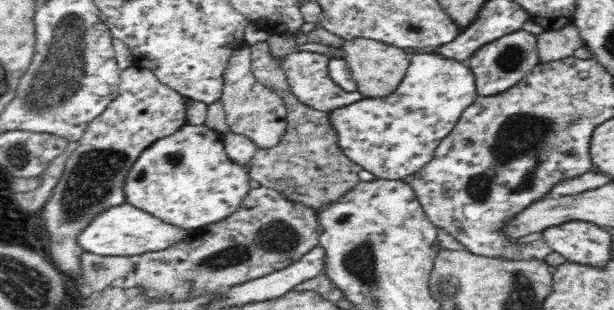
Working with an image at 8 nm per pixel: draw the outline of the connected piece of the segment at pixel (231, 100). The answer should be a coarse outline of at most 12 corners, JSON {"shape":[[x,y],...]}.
{"shape":[[251,48],[231,54],[220,99],[229,131],[259,150],[286,132],[283,98],[251,71]]}

